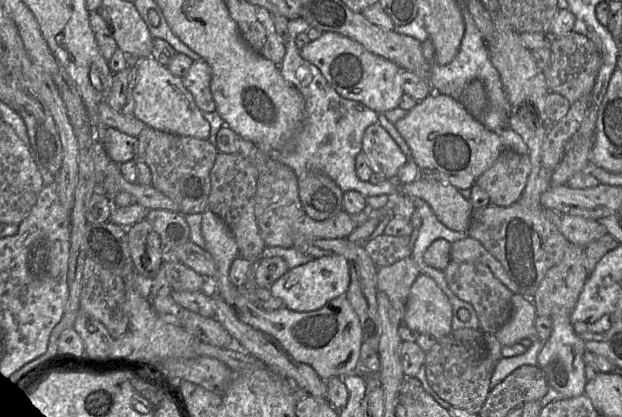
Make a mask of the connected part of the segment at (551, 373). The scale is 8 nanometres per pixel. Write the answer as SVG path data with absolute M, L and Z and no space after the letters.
M566 308L553 310L550 316L553 323L552 332L550 337L543 342L537 365L543 371L550 388L556 390L563 399L583 395L587 382L584 373L584 354L587 352L585 341L574 332L570 322L570 313Z

